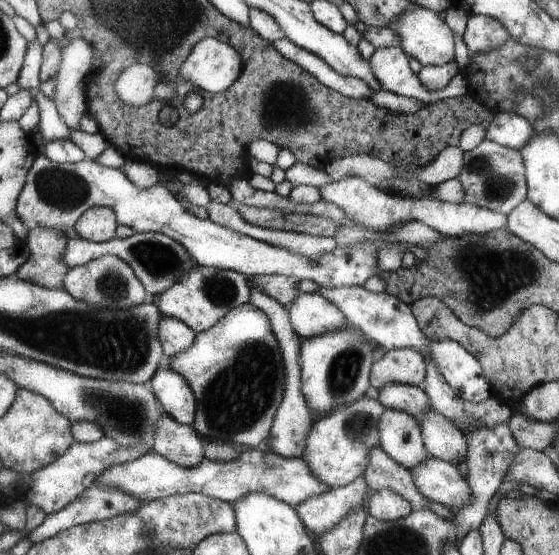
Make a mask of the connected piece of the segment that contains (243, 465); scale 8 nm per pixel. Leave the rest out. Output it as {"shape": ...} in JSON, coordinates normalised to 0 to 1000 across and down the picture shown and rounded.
{"shape":[[[451,807],[440,809],[435,816],[428,816],[422,827],[401,832],[385,832],[363,823],[360,834],[345,843],[327,843],[326,840],[311,838],[311,832],[297,831],[297,825],[286,823],[279,816],[261,816],[245,823],[243,829],[208,836],[190,845],[186,852],[181,852],[174,859],[170,870],[190,879],[211,879],[225,886],[231,894],[245,897],[254,906],[336,886],[347,886],[415,906],[449,888],[470,888],[474,894],[483,894],[497,903],[510,905],[524,915],[533,908],[540,908],[549,897],[574,894],[590,881],[590,877],[580,868],[574,868],[556,850],[556,845],[544,829],[537,825],[506,825],[499,820],[490,820],[483,813],[467,814],[451,811]]]}

